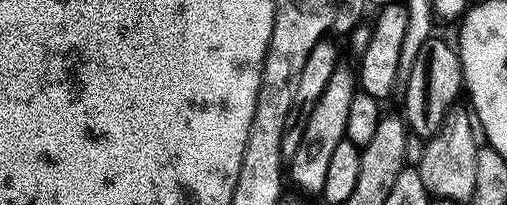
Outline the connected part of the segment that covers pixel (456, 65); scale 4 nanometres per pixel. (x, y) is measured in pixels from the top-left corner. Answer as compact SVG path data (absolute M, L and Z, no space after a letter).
M432 39L425 43L425 47L421 47L421 55L417 55L417 63L411 72L409 83L405 86L405 93L407 93L407 125L408 130L412 134L424 139L436 137L441 131L441 127L445 123L445 119L451 114L452 109L456 106L458 101L455 101L464 92L465 86L463 84L463 64L459 58L456 46L451 45L447 41L438 41Z

